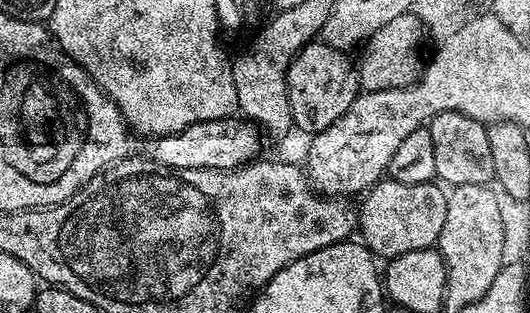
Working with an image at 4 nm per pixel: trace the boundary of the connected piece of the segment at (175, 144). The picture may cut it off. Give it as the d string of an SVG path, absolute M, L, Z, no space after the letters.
M247 118L194 122L194 126L186 126L186 130L181 132L149 139L146 156L147 159L162 166L170 166L178 170L238 168L253 163L261 155L260 136L262 137L261 129Z

